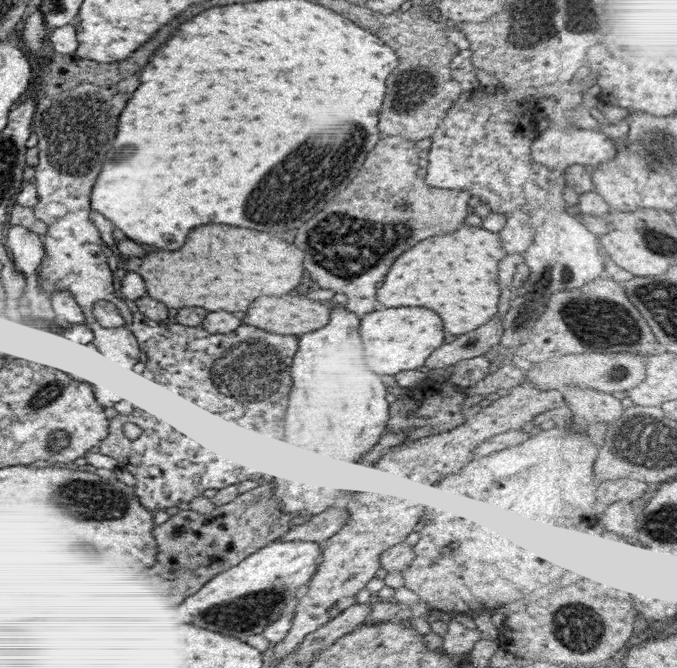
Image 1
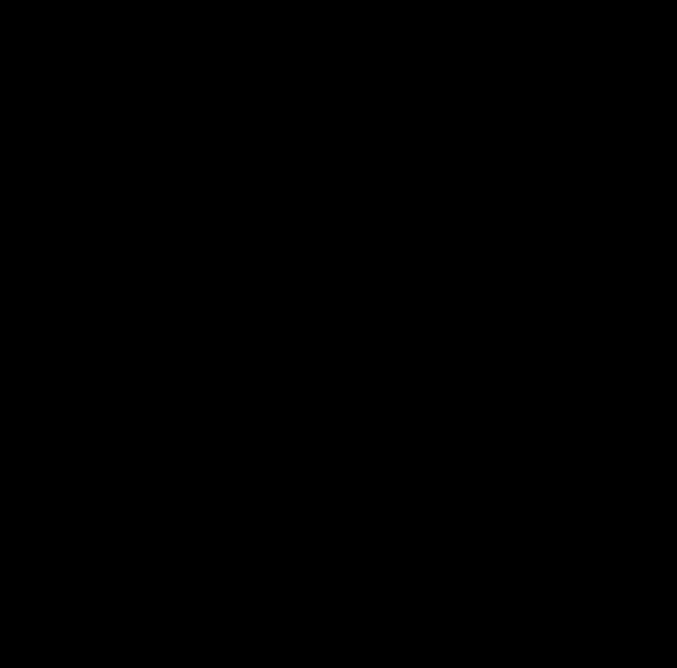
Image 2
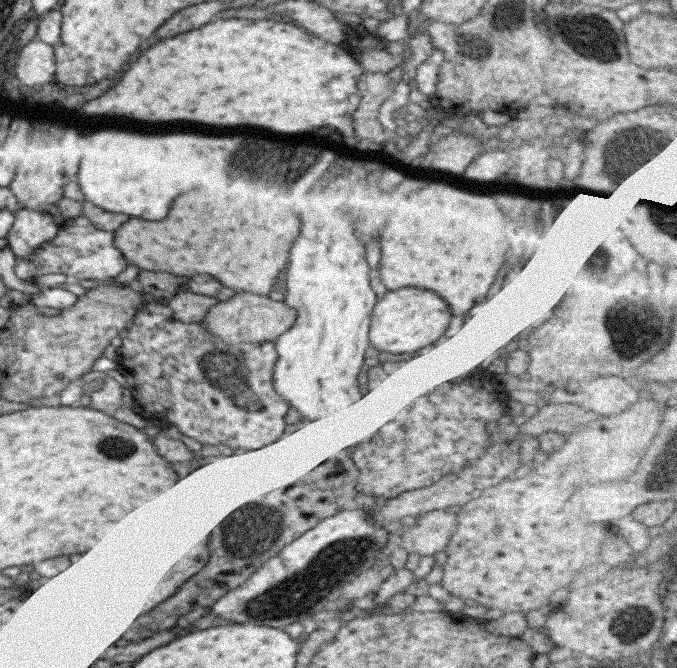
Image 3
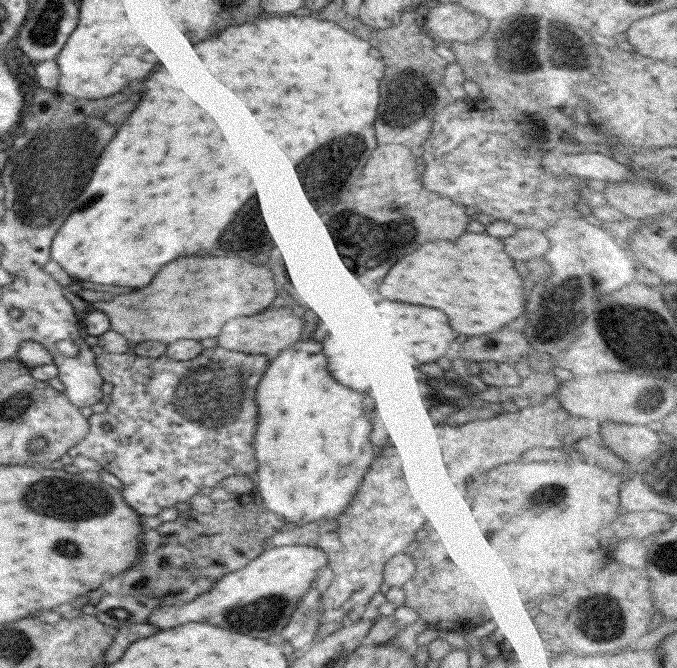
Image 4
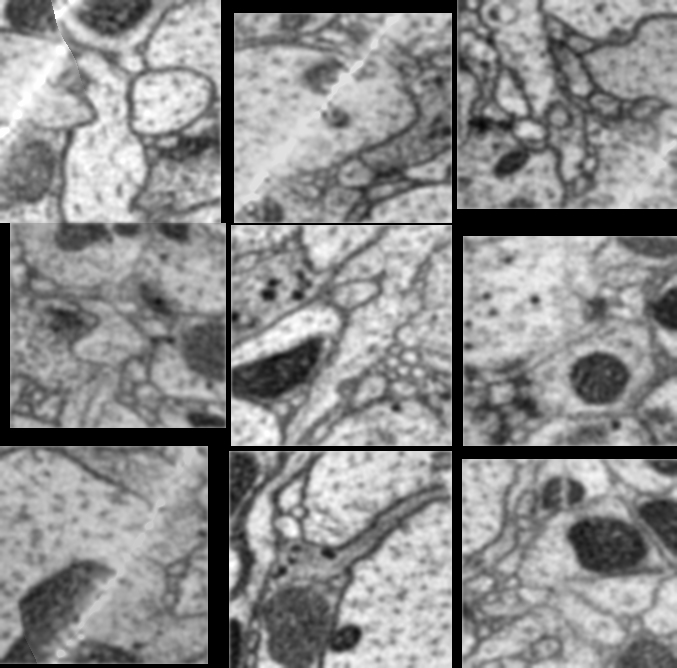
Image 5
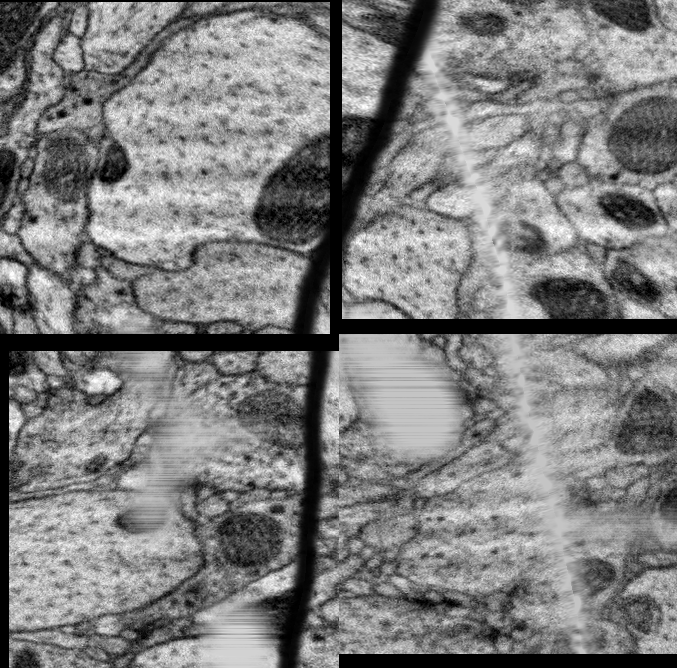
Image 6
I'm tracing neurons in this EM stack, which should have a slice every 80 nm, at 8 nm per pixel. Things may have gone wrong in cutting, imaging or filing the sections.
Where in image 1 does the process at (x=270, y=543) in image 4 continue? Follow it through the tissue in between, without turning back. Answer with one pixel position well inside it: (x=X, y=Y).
(x=325, y=525)

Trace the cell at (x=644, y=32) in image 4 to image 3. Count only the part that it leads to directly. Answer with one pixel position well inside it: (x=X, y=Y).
(x=655, y=42)

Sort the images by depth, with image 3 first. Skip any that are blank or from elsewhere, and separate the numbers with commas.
3, 6, 5, 1, 4

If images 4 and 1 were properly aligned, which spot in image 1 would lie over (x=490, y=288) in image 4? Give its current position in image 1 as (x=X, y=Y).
(x=478, y=289)

